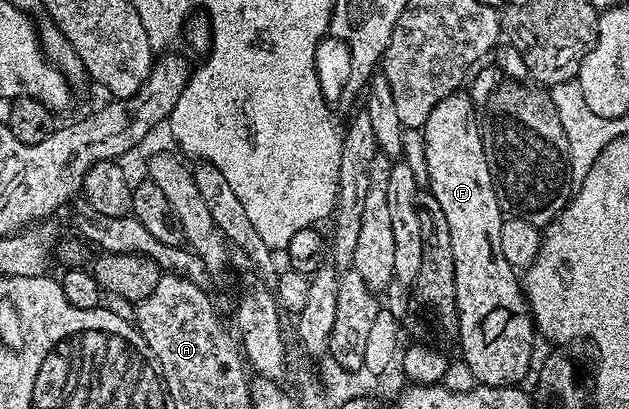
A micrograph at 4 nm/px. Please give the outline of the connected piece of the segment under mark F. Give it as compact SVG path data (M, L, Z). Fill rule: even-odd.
M459 91L448 95L436 107L432 107L427 123L421 128L426 148L429 182L428 188L436 195L436 203L448 218L448 231L452 231L452 263L456 267L456 307L458 308L458 329L462 333L461 360L471 368L475 382L488 387L517 386L530 369L534 357L534 337L536 326L526 304L526 294L520 284L516 269L501 254L501 225L504 214L496 199L494 180L490 170L488 145L484 140L480 121L474 118L475 102L471 94ZM442 113L442 158L434 146L434 136L438 133L438 120Z

